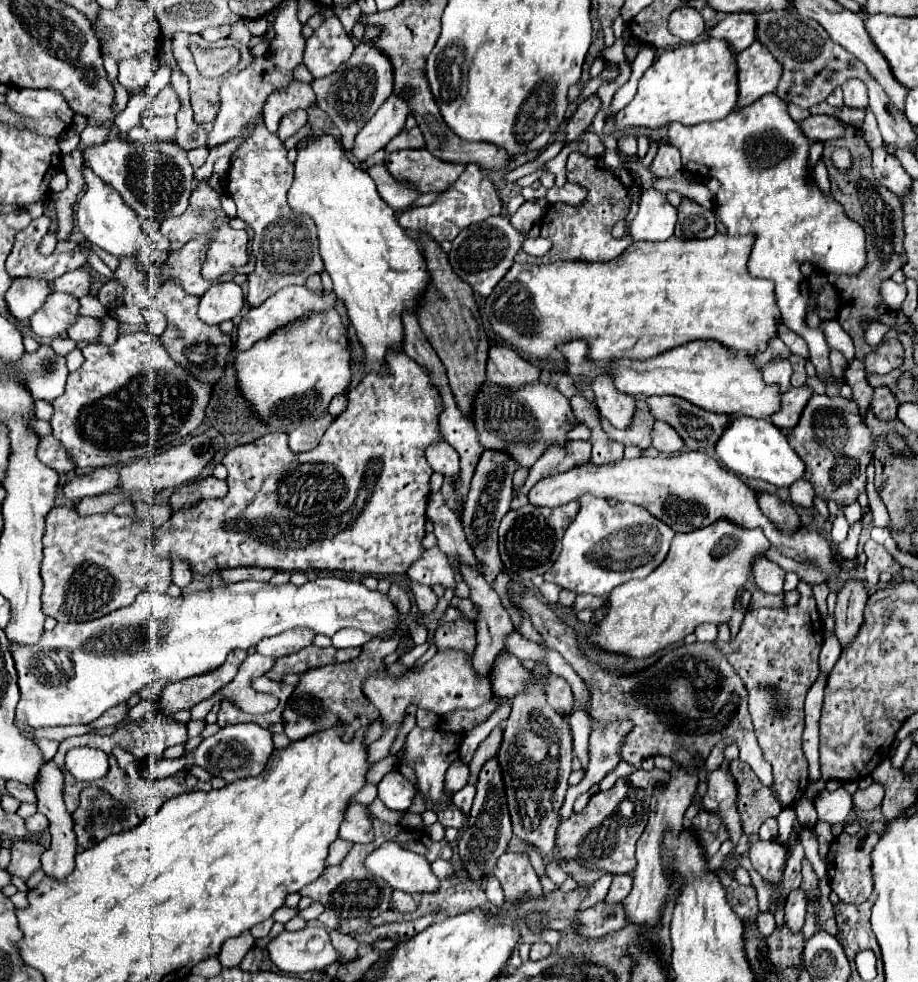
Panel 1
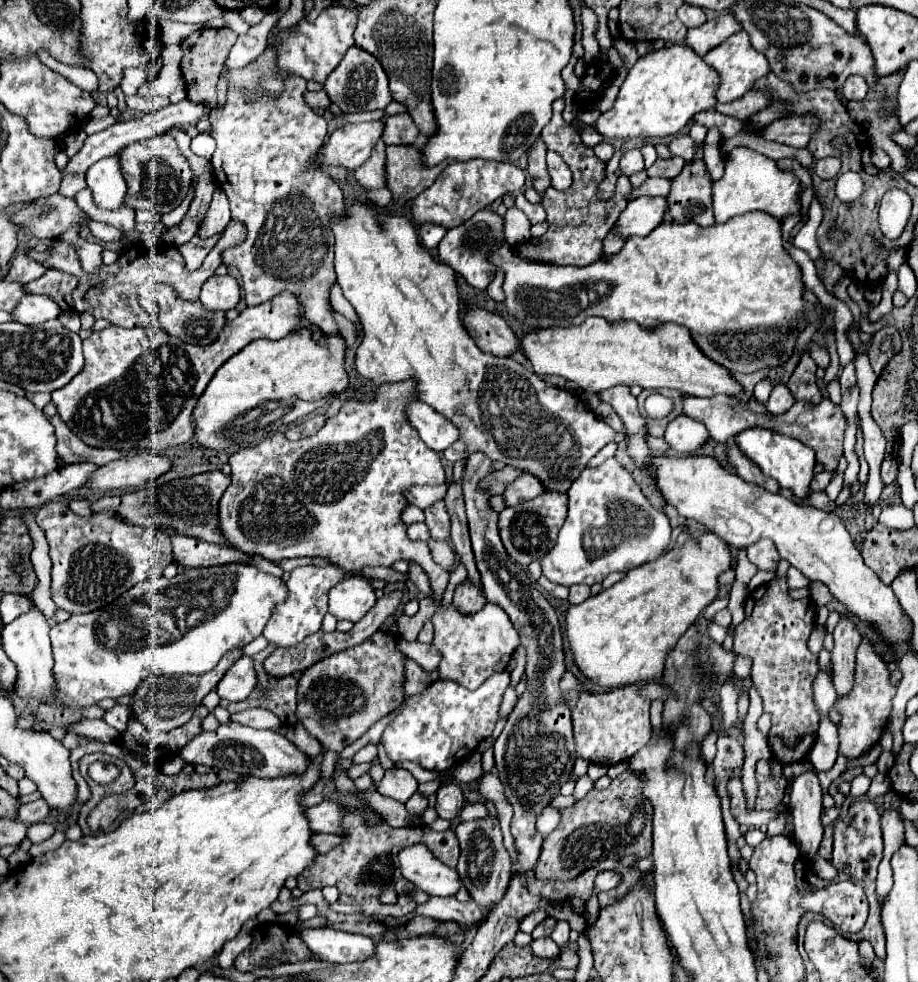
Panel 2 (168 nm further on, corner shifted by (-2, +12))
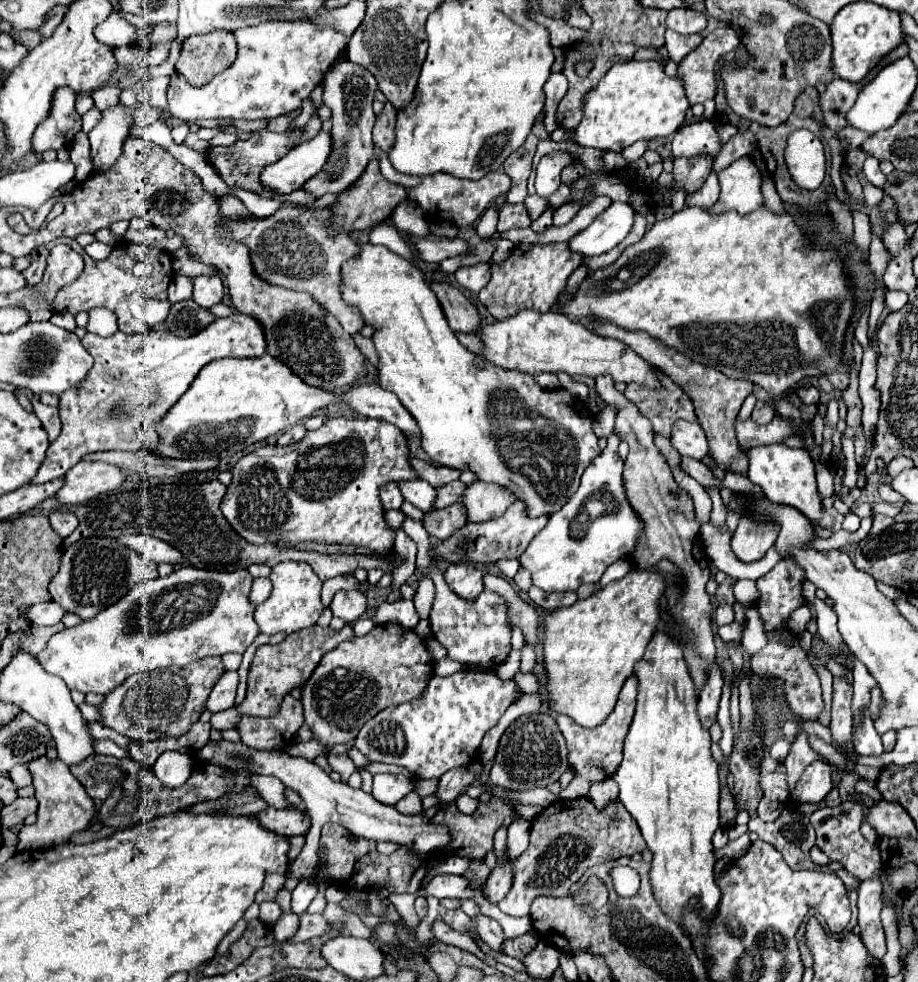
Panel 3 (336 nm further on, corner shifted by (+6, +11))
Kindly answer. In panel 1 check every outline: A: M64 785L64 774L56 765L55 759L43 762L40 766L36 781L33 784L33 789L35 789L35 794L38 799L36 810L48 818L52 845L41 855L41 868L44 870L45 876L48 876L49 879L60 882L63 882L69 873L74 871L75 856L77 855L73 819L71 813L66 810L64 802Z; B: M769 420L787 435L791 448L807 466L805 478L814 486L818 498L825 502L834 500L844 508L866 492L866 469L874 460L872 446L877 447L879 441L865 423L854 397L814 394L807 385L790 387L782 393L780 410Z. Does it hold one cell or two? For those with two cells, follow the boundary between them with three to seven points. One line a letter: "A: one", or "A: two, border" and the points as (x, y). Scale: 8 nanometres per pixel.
A: one
B: two, border (813, 393), (801, 411), (793, 430), (787, 435)

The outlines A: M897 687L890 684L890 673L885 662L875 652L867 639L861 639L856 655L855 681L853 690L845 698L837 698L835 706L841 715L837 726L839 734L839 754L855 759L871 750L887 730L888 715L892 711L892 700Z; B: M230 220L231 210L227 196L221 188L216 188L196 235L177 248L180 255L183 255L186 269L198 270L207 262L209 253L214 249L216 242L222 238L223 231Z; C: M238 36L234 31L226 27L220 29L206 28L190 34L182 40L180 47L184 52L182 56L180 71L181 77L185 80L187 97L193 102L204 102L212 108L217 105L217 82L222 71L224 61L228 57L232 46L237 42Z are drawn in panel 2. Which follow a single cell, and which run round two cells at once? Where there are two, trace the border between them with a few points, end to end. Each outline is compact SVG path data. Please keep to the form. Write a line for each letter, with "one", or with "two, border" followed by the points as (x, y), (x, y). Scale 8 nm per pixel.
A: one
B: two, border (222, 233), (215, 233), (207, 238), (196, 235)
C: one

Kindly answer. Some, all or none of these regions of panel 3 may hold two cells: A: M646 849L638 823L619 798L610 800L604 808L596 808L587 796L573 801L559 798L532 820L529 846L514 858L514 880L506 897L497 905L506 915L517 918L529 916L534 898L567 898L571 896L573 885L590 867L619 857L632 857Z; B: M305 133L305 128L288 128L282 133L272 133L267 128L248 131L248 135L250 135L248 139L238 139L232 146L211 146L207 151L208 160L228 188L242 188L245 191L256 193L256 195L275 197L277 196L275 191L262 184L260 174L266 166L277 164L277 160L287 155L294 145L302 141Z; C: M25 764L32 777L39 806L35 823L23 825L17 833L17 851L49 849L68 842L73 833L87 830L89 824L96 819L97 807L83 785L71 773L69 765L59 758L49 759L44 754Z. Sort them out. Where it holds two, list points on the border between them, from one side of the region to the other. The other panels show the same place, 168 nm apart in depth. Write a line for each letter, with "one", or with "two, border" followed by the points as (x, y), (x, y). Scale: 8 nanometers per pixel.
A: one
B: one
C: one

